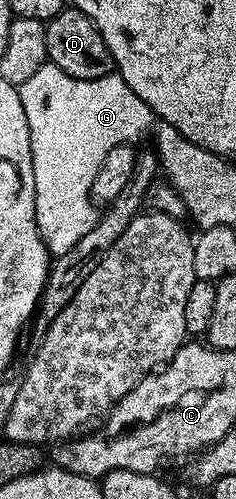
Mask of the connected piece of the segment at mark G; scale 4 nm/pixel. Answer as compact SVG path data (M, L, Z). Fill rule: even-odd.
M50 61L44 63L41 69L37 69L37 73L33 73L33 77L29 77L29 81L18 88L21 109L25 109L32 136L35 224L47 247L48 256L58 257L69 253L69 249L73 249L73 245L77 245L77 241L81 241L81 237L85 237L85 233L97 225L101 211L93 205L91 176L97 173L101 161L105 161L105 153L117 145L135 141L131 139L137 138L150 125L153 112L117 73L109 75L107 79L78 79L69 77L69 73Z

